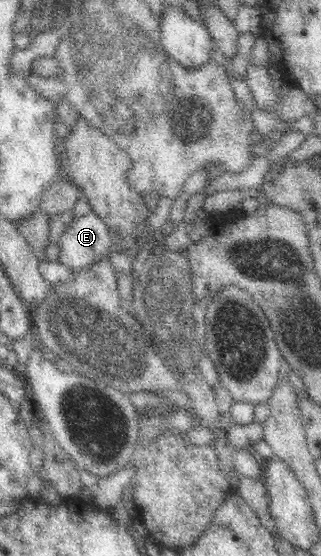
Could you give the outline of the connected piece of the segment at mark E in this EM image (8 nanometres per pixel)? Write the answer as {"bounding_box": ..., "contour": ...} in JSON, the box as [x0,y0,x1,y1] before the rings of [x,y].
{"bounding_box":[55,211,110,273],"contour":[[[92,211],[82,217],[75,216],[68,225],[65,226],[64,231],[56,242],[59,252],[55,263],[59,263],[62,267],[75,273],[80,269],[93,265],[93,263],[102,259],[104,257],[103,255],[108,254],[110,243],[109,229],[97,214]]]}

